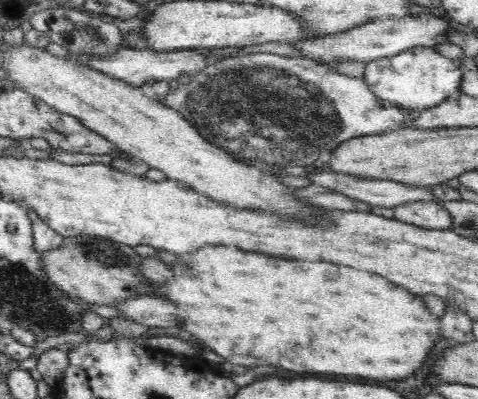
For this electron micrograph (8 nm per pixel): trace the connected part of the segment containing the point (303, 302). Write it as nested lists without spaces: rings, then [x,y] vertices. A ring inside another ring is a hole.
[[[224,247],[208,249],[200,250],[198,255],[181,255],[172,267],[176,281],[170,281],[166,287],[153,286],[149,293],[174,299],[184,311],[186,329],[228,361],[238,361],[246,367],[276,365],[296,373],[408,379],[426,367],[438,343],[448,339],[442,325],[444,315],[436,315],[422,297],[376,273],[330,261],[282,261],[266,259],[266,255],[226,251]]]

